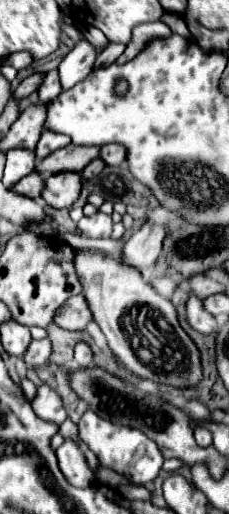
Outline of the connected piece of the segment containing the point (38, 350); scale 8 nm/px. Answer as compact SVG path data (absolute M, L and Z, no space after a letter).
M42 339L42 341L32 341L26 355L24 355L24 361L26 361L26 367L28 369L38 369L42 365L48 363L48 357L50 357L50 339Z

